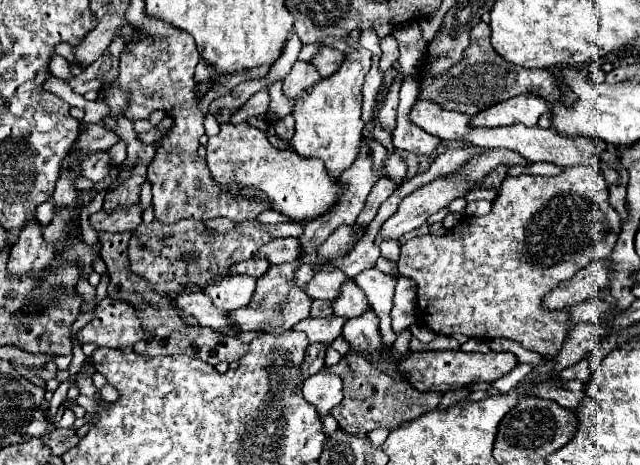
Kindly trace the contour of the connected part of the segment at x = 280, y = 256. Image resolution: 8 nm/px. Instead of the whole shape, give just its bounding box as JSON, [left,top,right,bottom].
[253,237,301,265]

